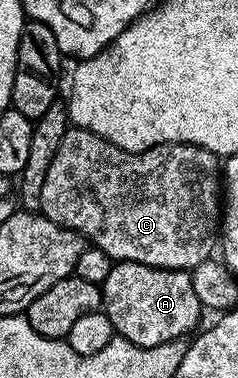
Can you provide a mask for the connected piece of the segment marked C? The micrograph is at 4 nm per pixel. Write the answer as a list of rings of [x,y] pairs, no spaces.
[[[71,126],[68,127],[65,138],[61,138],[61,146],[57,146],[57,154],[53,154],[53,162],[49,162],[49,170],[45,174],[45,186],[41,186],[39,206],[42,215],[48,216],[62,228],[73,230],[78,236],[82,236],[84,241],[90,242],[105,254],[109,254],[112,262],[128,260],[154,268],[186,272],[201,266],[201,262],[212,259],[214,252],[211,251],[214,248],[216,251],[217,248],[217,237],[221,232],[221,160],[220,157],[196,144],[158,144],[144,152],[126,152],[113,146],[113,142],[109,142],[89,130]]]

